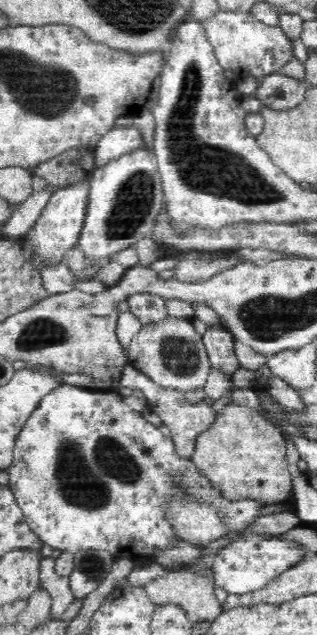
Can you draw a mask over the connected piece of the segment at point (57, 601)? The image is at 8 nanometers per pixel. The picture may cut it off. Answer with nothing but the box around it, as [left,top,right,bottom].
[40,557,76,619]

